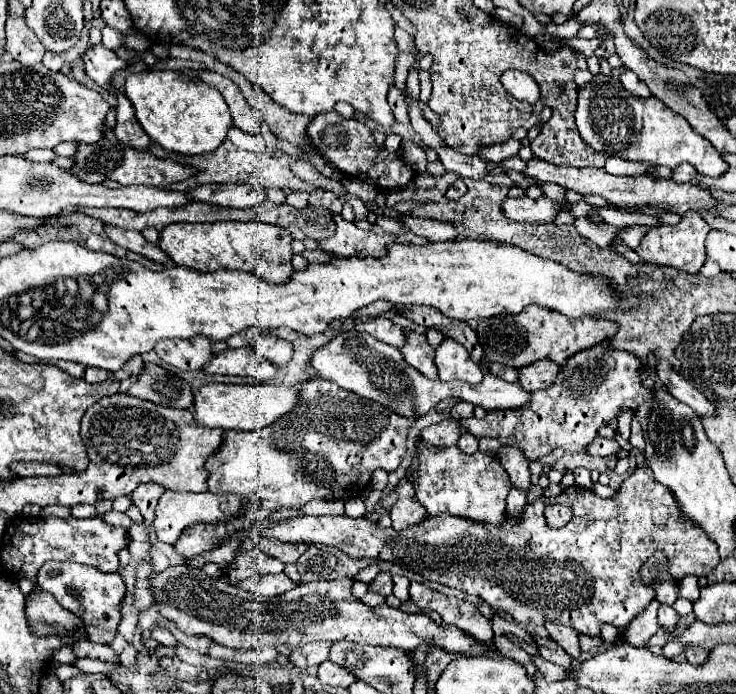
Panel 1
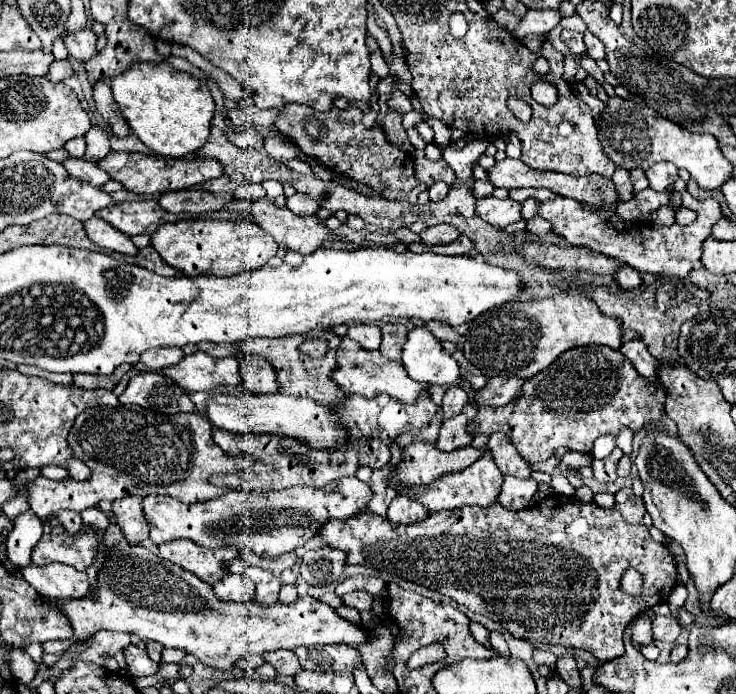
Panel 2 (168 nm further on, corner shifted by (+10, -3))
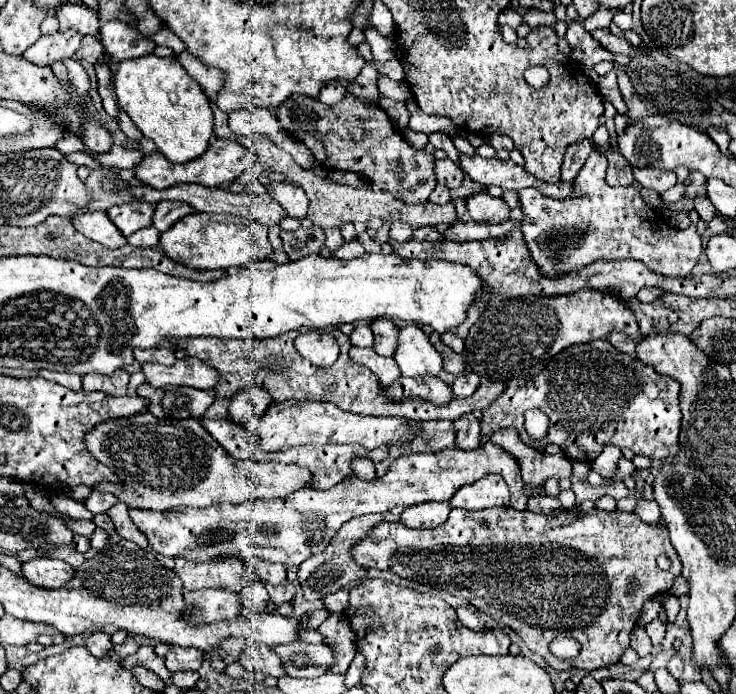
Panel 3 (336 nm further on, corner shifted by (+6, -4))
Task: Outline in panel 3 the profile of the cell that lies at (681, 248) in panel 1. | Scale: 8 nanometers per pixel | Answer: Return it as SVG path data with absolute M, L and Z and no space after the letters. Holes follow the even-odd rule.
M591 152L573 182L575 194L565 200L543 196L533 188L523 188L519 192L523 208L523 238L539 270L545 276L559 276L565 272L577 272L597 258L633 258L663 276L689 276L703 254L703 240L695 226L689 226L687 230L671 228L669 224L659 226L659 215L633 186L607 184L607 168L607 158Z

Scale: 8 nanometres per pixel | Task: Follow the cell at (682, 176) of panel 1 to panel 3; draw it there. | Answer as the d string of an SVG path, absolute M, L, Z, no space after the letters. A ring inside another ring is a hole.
M635 168L633 176L645 188L651 188L651 190L657 190L657 192L665 192L665 190L669 190L677 184L675 172L661 172L657 168Z

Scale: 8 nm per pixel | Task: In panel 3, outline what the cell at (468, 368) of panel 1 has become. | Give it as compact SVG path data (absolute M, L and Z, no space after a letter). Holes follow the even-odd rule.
M407 324L399 330L399 346L395 350L395 362L403 376L439 376L443 370L443 358L429 342L427 334L415 326Z

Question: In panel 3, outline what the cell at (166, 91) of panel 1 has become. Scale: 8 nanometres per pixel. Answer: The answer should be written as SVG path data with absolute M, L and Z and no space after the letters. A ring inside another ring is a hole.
M149 54L133 60L123 60L115 74L115 94L119 100L119 108L129 114L129 118L143 132L145 138L155 142L155 146L167 160L189 162L193 158L199 158L207 150L213 136L213 112L209 108L209 100L201 86L187 76L185 68L175 58L159 58L155 54Z

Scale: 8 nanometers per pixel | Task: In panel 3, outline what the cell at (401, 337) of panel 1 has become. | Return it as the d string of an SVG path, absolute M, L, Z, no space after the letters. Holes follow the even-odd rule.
M367 324L355 326L355 330L353 330L353 334L349 338L351 338L351 344L353 346L361 346L361 348L371 348L373 342L375 342L373 330Z

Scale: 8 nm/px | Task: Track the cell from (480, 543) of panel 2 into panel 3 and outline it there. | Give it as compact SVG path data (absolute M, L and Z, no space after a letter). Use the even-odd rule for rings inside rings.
M511 506L479 512L453 508L449 520L433 530L411 530L401 522L381 522L369 536L365 536L365 540L361 540L361 544L357 544L357 548L353 548L353 560L363 568L389 568L401 578L417 580L439 590L443 588L445 592L467 600L479 612L489 614L499 626L515 630L527 648L541 654L549 666L583 668L589 672L613 666L621 660L623 652L629 648L629 634L635 628L643 602L669 592L675 576L681 574L681 560L663 526L649 526L635 512L605 512L599 508L593 508L591 512L561 510L551 516L529 510L519 512ZM661 554L671 560L667 572L657 566ZM629 580L637 580L639 584L635 594L627 592ZM559 636L575 638L581 644L577 658L561 660L549 650L551 640Z

